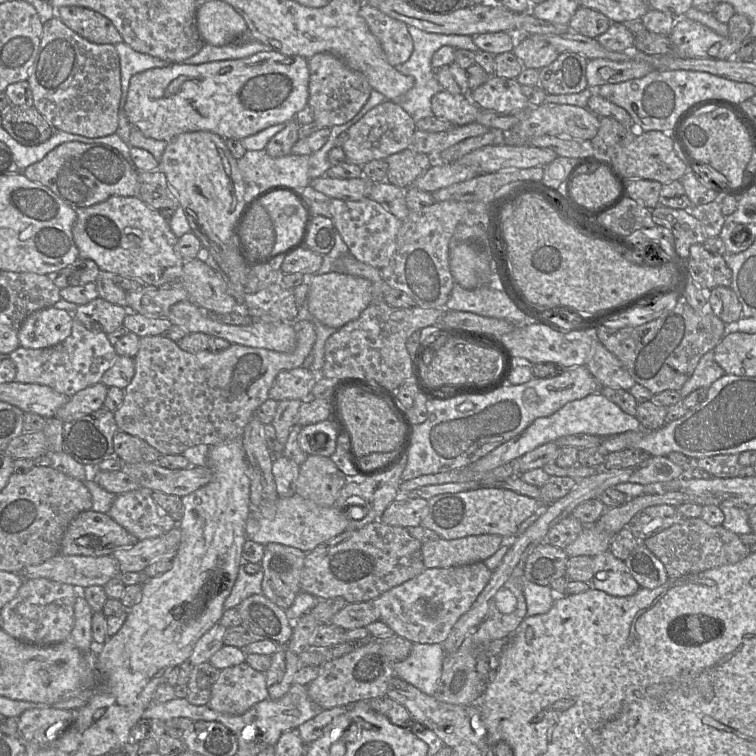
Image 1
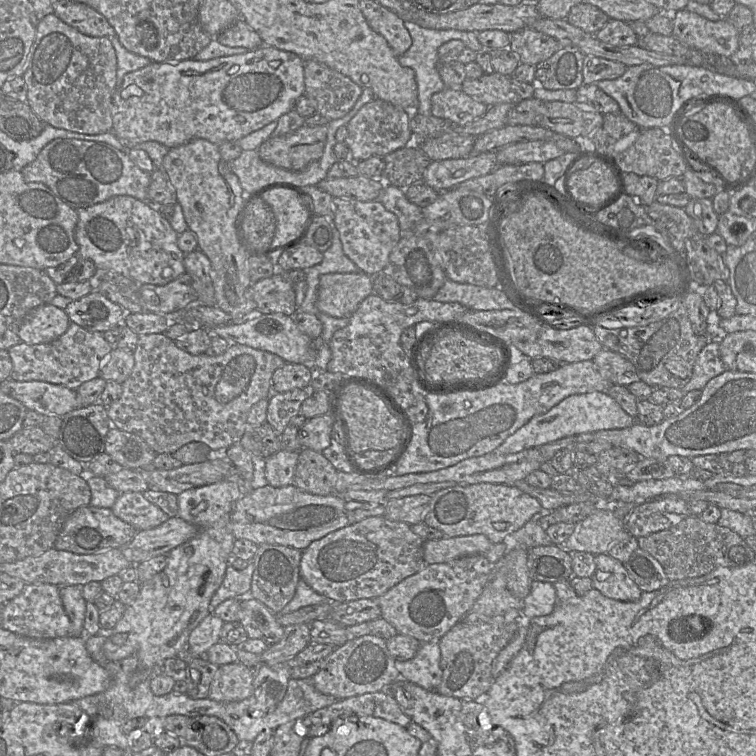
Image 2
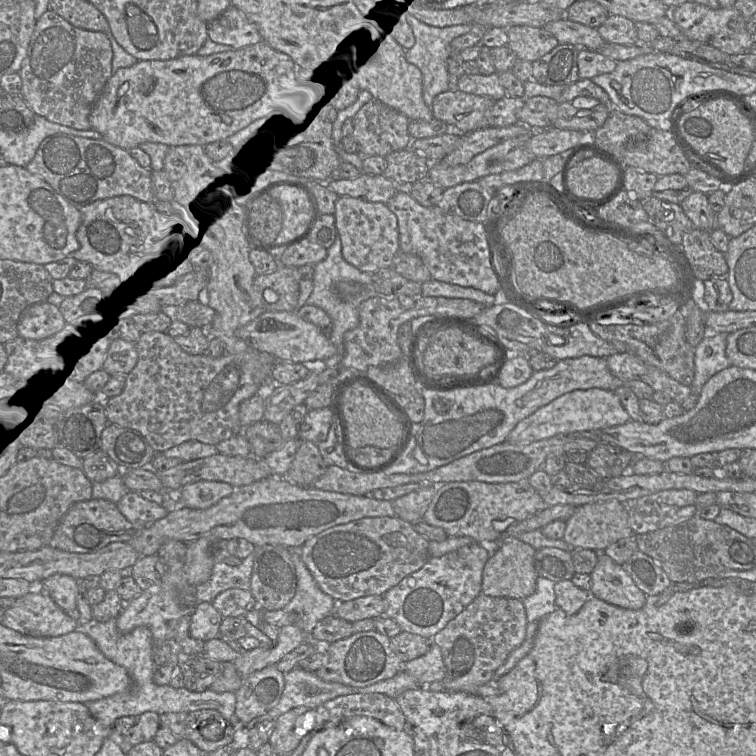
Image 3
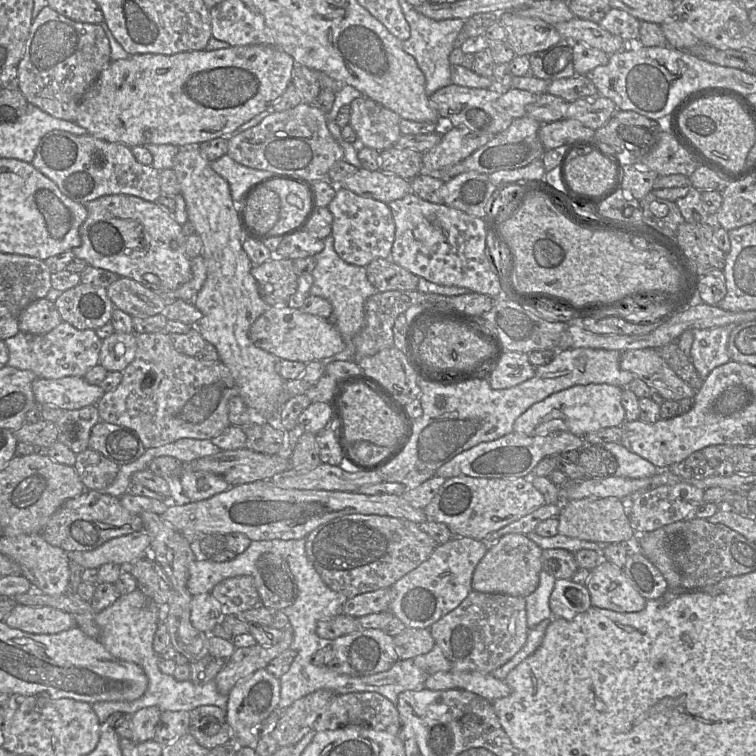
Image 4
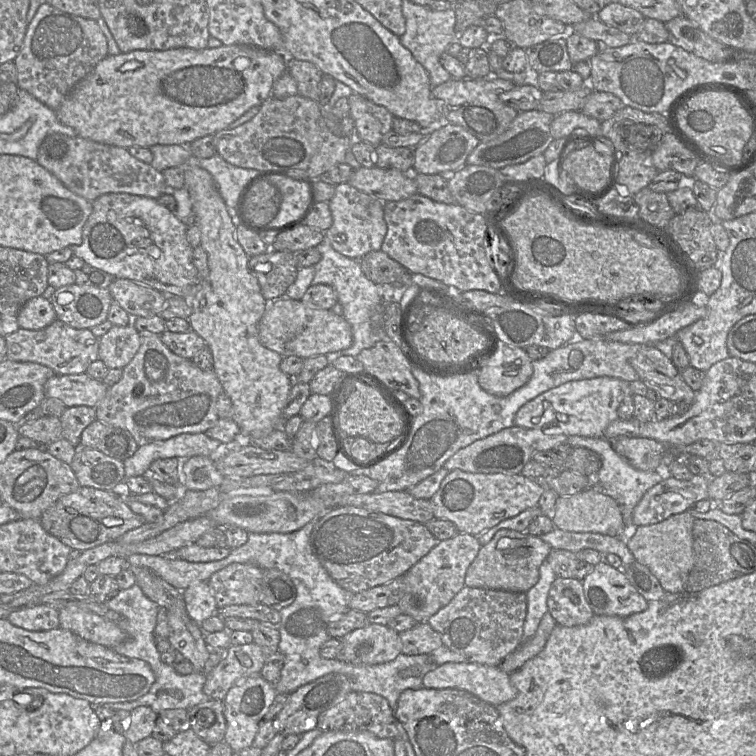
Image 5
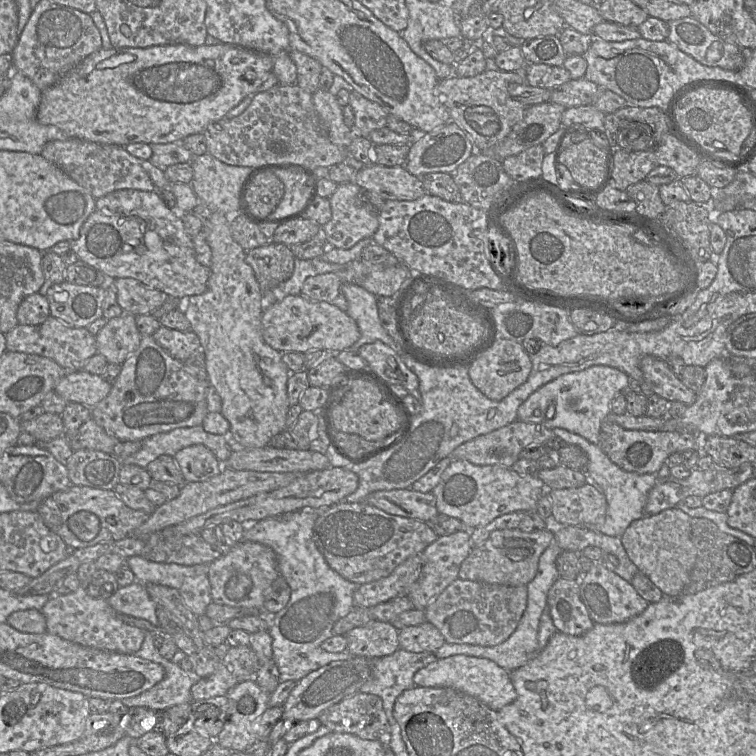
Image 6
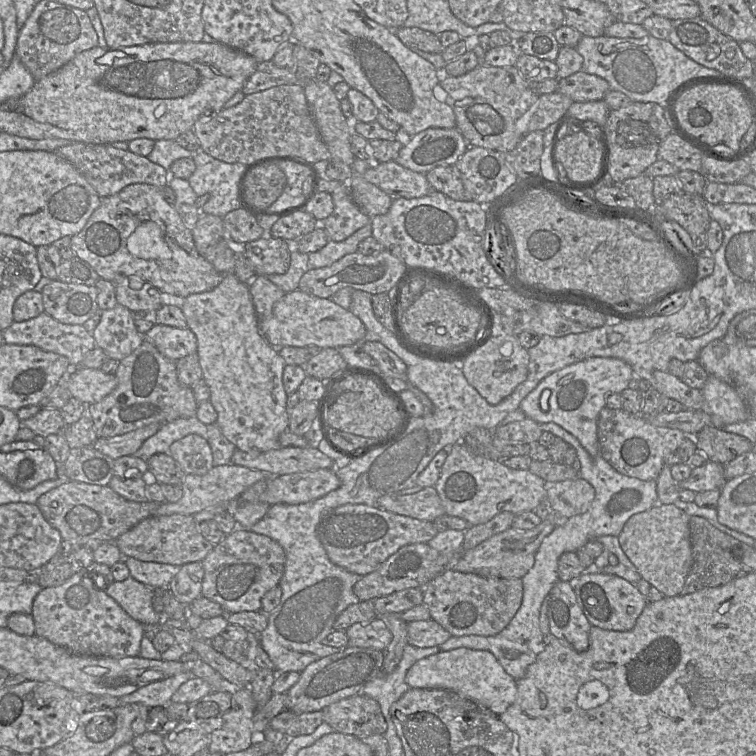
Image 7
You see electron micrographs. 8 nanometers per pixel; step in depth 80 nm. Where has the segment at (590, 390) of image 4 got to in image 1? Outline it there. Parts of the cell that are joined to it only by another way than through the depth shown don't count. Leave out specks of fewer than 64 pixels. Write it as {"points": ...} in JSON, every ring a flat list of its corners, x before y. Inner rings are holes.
{"points":[[594,393,582,399,568,402,550,416,537,418,518,435,466,467,471,468,475,472,488,472,512,462,543,444,555,442,557,439,564,436,587,434,610,437,627,431,637,431,640,429,641,424,636,417,622,411,619,406,608,400,601,393]]}

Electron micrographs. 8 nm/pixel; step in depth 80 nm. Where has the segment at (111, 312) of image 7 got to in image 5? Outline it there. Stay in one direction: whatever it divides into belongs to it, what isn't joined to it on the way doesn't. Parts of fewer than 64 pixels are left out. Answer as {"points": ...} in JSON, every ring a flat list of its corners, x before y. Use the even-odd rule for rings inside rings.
{"points":[[133,323,127,326,113,325,99,338,99,359,109,369,123,369,135,356,140,347,140,334]]}

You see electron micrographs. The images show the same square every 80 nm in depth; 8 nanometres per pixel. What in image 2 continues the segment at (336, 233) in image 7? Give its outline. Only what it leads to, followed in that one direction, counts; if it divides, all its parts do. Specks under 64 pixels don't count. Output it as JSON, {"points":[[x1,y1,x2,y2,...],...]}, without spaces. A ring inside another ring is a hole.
{"points":[[333,197,333,224,338,230,344,254,367,275,377,275,388,264,401,236,398,218,378,200,362,202]]}

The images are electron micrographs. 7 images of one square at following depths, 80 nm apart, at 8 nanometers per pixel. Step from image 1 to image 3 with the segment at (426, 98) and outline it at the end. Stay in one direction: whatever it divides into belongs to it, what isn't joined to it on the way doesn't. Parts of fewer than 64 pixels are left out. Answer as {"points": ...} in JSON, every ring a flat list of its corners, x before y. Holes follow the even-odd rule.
{"points":[[402,16,404,24,414,39,414,45,411,48,402,48,403,56,409,63,415,65,421,71,423,76,423,99,427,106,431,108,434,97,452,87,451,77,447,70,447,60,451,56,450,43,454,38,470,31,472,24,435,27,422,23,412,17]]}

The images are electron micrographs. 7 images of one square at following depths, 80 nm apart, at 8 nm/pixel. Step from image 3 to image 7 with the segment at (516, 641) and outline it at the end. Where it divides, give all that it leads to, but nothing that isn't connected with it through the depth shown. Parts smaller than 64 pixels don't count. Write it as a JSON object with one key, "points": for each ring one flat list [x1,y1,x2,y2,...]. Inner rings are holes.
{"points":[[446,569,444,572,436,576,430,582,428,582,423,588,423,603,428,607,431,618,438,622,445,630,447,630,451,636,467,636,467,635,479,635,479,636,495,636,505,629,511,622,517,611,519,610,523,599,523,583,520,578,497,578,481,576,474,573,463,573,454,569]]}

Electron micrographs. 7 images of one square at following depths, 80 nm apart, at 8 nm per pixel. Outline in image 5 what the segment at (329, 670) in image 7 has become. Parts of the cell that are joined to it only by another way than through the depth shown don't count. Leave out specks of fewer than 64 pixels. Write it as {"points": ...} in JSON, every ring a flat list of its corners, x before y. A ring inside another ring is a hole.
{"points":[[330,673,312,682,309,682,288,695,287,702,275,718,276,733,284,735,304,733,317,727,318,717,321,713,341,701,352,691,350,680,340,673]]}

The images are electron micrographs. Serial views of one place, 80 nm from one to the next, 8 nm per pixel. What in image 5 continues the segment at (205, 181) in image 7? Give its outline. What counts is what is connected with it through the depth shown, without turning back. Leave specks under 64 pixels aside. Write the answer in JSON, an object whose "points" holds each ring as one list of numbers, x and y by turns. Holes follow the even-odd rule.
{"points":[[219,155,198,159,198,164,213,177,218,192,230,214,236,212,237,202,245,187,266,173,266,171,236,167]]}

